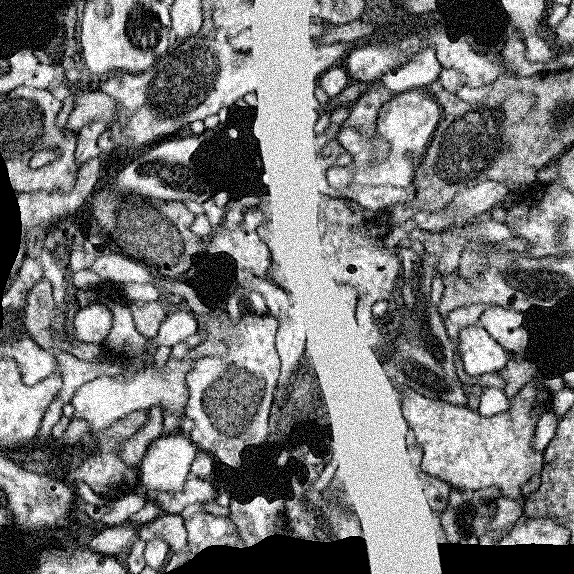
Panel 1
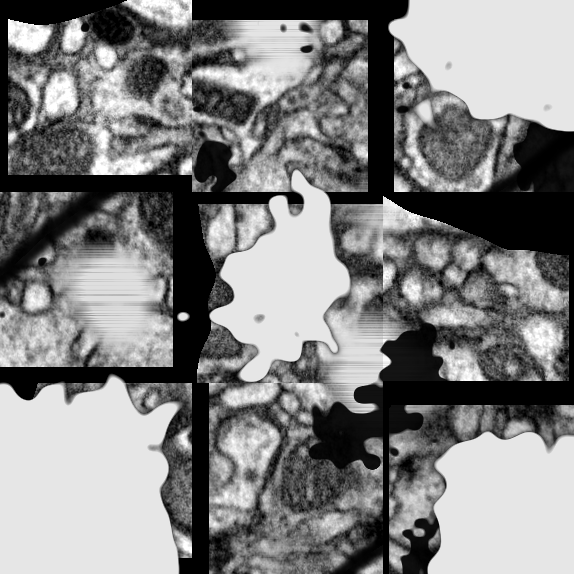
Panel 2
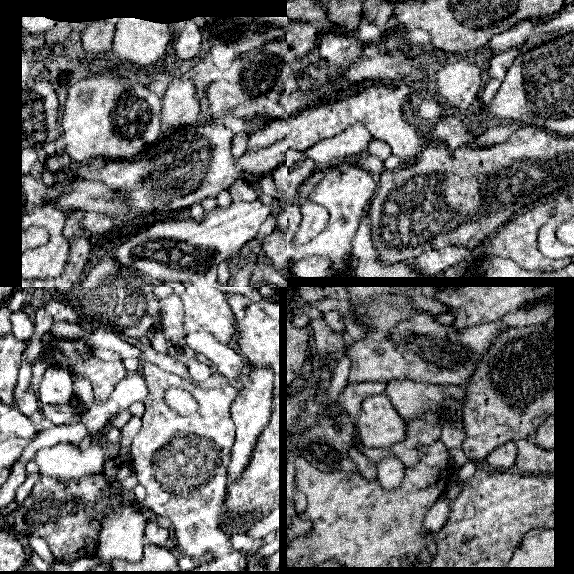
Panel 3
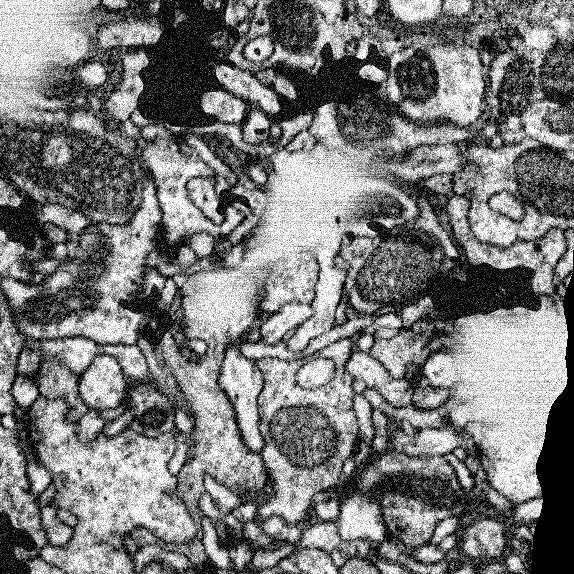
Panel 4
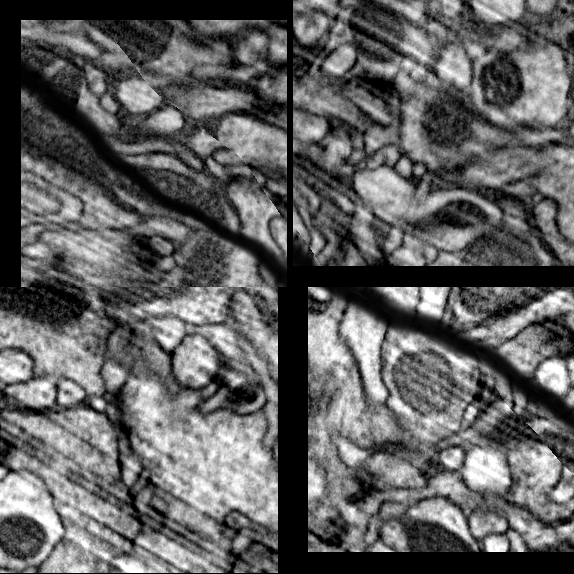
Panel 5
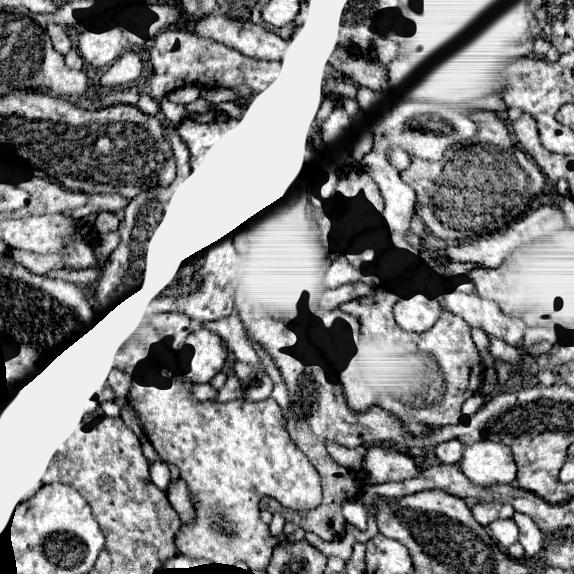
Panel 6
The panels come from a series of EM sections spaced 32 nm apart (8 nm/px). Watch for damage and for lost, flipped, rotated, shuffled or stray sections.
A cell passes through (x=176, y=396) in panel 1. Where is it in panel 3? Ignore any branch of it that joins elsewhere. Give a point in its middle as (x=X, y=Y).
(x=65, y=461)

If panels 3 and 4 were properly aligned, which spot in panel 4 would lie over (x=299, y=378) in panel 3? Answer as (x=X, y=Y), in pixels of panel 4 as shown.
(x=185, y=346)

